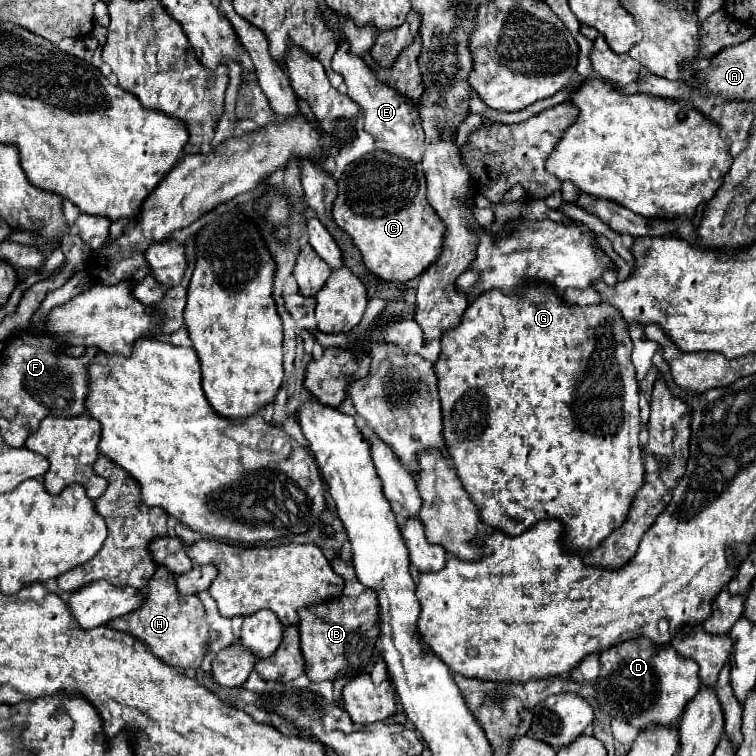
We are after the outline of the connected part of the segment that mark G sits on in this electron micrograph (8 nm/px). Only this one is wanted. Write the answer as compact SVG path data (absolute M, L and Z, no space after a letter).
M531 283L531 287L523 289L523 297L515 301L513 295L503 295L501 291L489 291L479 295L463 313L459 327L443 333L441 337L441 355L435 363L435 373L439 379L439 397L441 397L441 413L443 413L443 439L445 449L455 461L457 475L463 483L463 487L469 491L471 501L475 501L475 507L479 509L479 519L485 527L493 527L501 533L519 535L537 521L543 519L557 519L563 523L565 541L563 545L573 551L581 553L587 549L593 549L595 545L601 545L603 539L619 529L619 525L627 519L627 513L631 509L631 501L635 499L637 491L643 485L645 469L641 459L641 421L639 421L639 385L635 381L635 369L631 363L631 337L627 331L627 323L623 321L621 313L607 305L591 305L583 307L571 307L565 301L559 299L555 289L545 283Z

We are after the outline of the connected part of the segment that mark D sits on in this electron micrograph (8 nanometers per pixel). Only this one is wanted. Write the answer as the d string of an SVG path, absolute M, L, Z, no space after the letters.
M647 637L623 641L623 645L613 645L601 653L601 675L595 685L597 701L609 717L627 721L637 729L655 723L677 725L687 701L699 691L697 671L697 663L681 657L673 645L655 645Z

